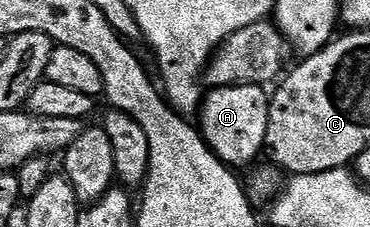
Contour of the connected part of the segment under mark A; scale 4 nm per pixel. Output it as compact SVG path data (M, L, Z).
M242 85L211 88L201 104L200 132L208 147L233 169L250 166L265 150L271 98L265 86Z

